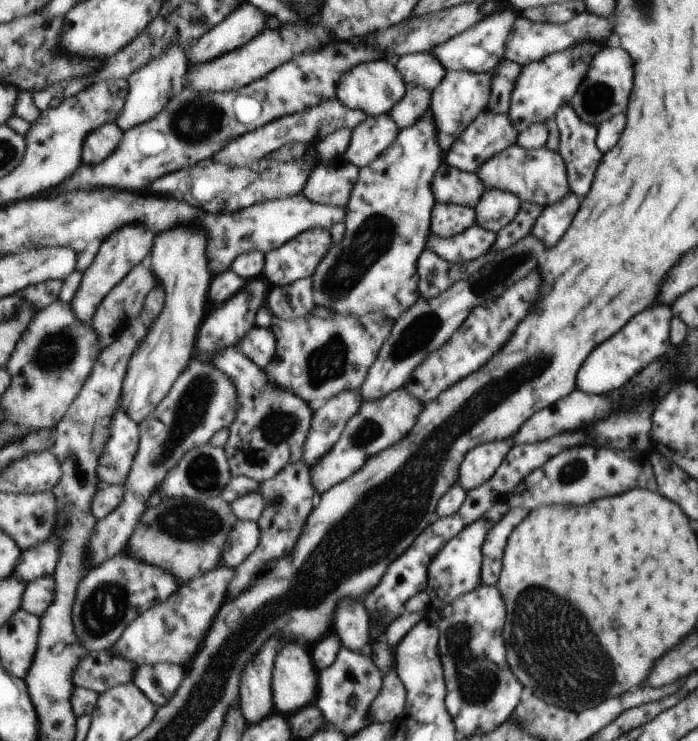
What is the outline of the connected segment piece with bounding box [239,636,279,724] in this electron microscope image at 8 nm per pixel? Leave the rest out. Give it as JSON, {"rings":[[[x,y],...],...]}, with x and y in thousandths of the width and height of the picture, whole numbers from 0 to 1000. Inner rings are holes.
{"rings":[[[391,858],[380,872],[371,877],[368,888],[351,899],[351,910],[345,910],[345,961],[348,969],[357,974],[371,974],[385,966],[388,950],[388,899],[391,885],[400,874],[397,858]]]}

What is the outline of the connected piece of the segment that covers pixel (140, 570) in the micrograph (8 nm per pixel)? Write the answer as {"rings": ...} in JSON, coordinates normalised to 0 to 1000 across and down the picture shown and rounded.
{"rings":[[[182,745],[172,746],[132,768],[116,785],[103,833],[110,861],[128,879],[145,881],[162,876],[202,829],[225,815],[239,812],[258,796],[258,791],[259,785],[245,772],[202,758],[199,753],[191,753]]]}

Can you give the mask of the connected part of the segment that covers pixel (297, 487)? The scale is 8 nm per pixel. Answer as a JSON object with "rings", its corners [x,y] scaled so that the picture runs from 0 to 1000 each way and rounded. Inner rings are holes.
{"rings":[[[433,622],[414,623],[395,644],[385,645],[384,649],[371,650],[368,659],[380,679],[377,691],[374,691],[374,696],[367,703],[372,715],[372,727],[362,746],[357,748],[344,762],[337,764],[334,785],[328,788],[328,808],[340,807],[340,802],[345,796],[351,796],[351,785],[357,785],[357,783],[362,783],[368,777],[368,772],[377,768],[380,754],[391,753],[394,748],[397,748],[397,753],[403,753],[403,750],[411,750],[417,745],[417,740],[420,740],[420,734],[423,734],[423,729],[426,729],[426,723],[431,718],[431,710],[437,707],[437,699],[448,688],[446,671],[451,661],[448,661],[446,648],[443,648],[443,630]]]}

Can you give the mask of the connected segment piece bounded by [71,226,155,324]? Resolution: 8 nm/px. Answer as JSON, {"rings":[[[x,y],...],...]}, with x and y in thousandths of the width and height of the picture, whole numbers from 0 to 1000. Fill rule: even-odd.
{"rings":[[[179,305],[176,310],[156,316],[156,321],[145,332],[143,343],[139,343],[138,354],[120,367],[116,390],[102,409],[105,420],[109,421],[110,429],[116,429],[116,435],[133,436],[145,408],[149,408],[155,398],[213,345],[213,340],[219,337],[219,327],[222,316],[205,305]]]}

